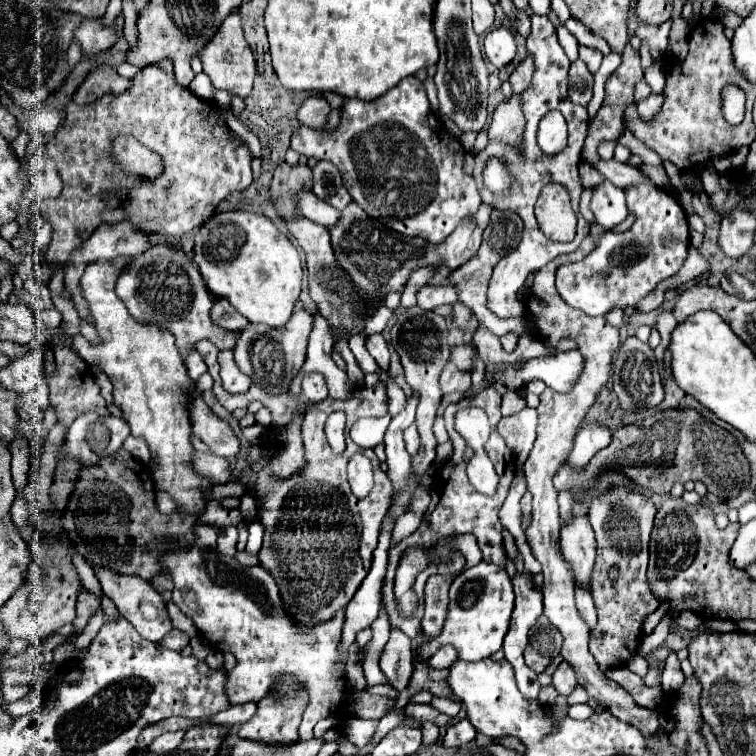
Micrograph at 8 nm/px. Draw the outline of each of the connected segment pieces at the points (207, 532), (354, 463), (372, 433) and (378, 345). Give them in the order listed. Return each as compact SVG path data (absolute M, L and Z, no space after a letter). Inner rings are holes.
M196 522L194 532L198 540L192 546L170 548L162 554L162 568L170 572L174 580L172 602L194 622L198 634L206 638L214 650L232 652L236 656L238 668L228 672L226 682L230 704L260 702L280 676L294 674L310 694L298 728L300 738L312 738L316 722L330 714L348 718L348 714L344 714L344 680L332 672L332 664L338 660L336 648L340 644L344 612L336 612L334 620L314 628L296 626L282 608L274 578L262 566L242 566L238 560L222 556L216 548L218 530L214 524Z
M358 452L348 462L348 482L356 498L366 498L374 486L374 472L370 460Z
M384 416L384 418L360 418L350 430L350 438L358 446L378 446L384 440L388 424L390 424L390 416Z
M372 334L366 338L366 350L370 352L370 356L378 362L380 368L388 368L390 364L390 352L388 352L388 346L386 346L386 340L382 334Z

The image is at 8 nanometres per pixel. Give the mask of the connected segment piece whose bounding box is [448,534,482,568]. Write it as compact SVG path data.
M464 534L458 538L448 538L448 546L454 546L454 550L466 558L466 568L476 566L482 560L482 554L480 554L480 548L478 548L474 536Z

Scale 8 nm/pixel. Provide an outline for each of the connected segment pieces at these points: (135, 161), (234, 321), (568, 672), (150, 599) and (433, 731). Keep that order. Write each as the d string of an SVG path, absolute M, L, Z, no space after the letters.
M118 136L118 140L114 140L114 158L134 176L156 178L162 172L162 156L150 152L131 136Z
M224 298L214 300L212 318L214 318L214 322L218 326L222 326L226 330L240 330L240 328L244 328L248 324L248 320L236 308L232 308Z
M562 660L554 674L552 674L552 680L554 680L554 688L558 690L558 694L562 696L568 696L574 686L576 686L576 676L574 676L574 668L570 668L570 664L566 664L566 660Z
M94 568L94 574L102 586L102 594L116 604L118 612L134 624L134 628L138 630L138 634L142 638L146 638L150 642L160 642L172 630L170 618L166 614L166 602L152 588L150 582L138 580L138 576L118 576L116 572L110 572L110 568Z
M424 722L422 724L422 740L424 740L424 744L436 742L438 736L440 736L440 726L436 726L434 722Z

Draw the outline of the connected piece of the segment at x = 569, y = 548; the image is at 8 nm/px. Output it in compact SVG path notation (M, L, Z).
M572 518L562 526L560 552L572 568L574 584L590 592L590 576L596 560L596 540L588 518Z

